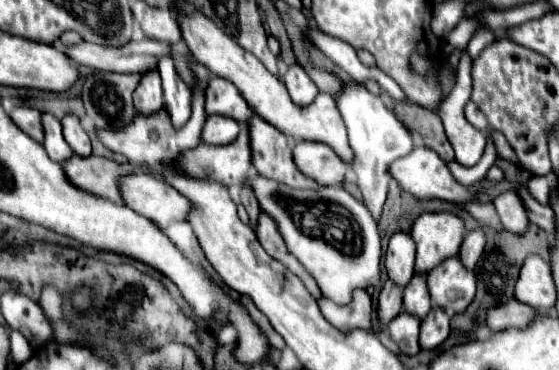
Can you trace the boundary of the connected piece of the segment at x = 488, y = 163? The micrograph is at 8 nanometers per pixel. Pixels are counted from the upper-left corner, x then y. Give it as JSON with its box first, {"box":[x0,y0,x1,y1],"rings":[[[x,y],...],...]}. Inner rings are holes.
{"box":[446,137,496,187],"rings":[[[488,137],[488,147],[486,147],[486,153],[484,153],[484,159],[480,159],[478,165],[474,165],[474,167],[458,167],[458,169],[454,169],[452,161],[448,161],[446,165],[448,165],[448,169],[452,171],[452,175],[456,177],[458,183],[462,183],[464,187],[470,187],[476,181],[482,181],[486,171],[494,165],[494,159],[496,159],[496,149],[494,149],[492,139]]]}

